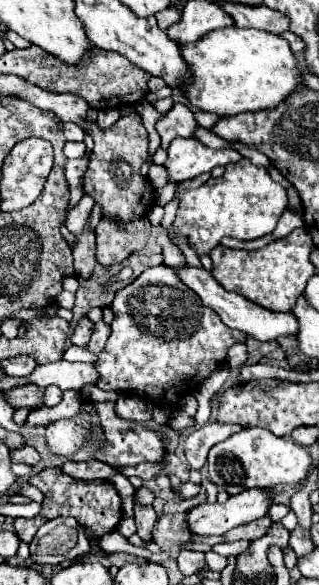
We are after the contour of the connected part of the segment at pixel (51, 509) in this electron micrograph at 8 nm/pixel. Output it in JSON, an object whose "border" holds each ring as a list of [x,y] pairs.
{"border":[[[46,467],[40,473],[36,473],[34,477],[30,477],[28,483],[38,487],[44,493],[42,509],[38,515],[40,521],[50,521],[60,515],[70,515],[78,521],[82,519],[82,527],[84,527],[86,535],[90,537],[90,535],[112,533],[122,519],[122,499],[118,497],[118,491],[114,489],[114,485],[106,479],[80,481],[80,479],[72,479],[66,473],[60,473],[60,467]]]}

